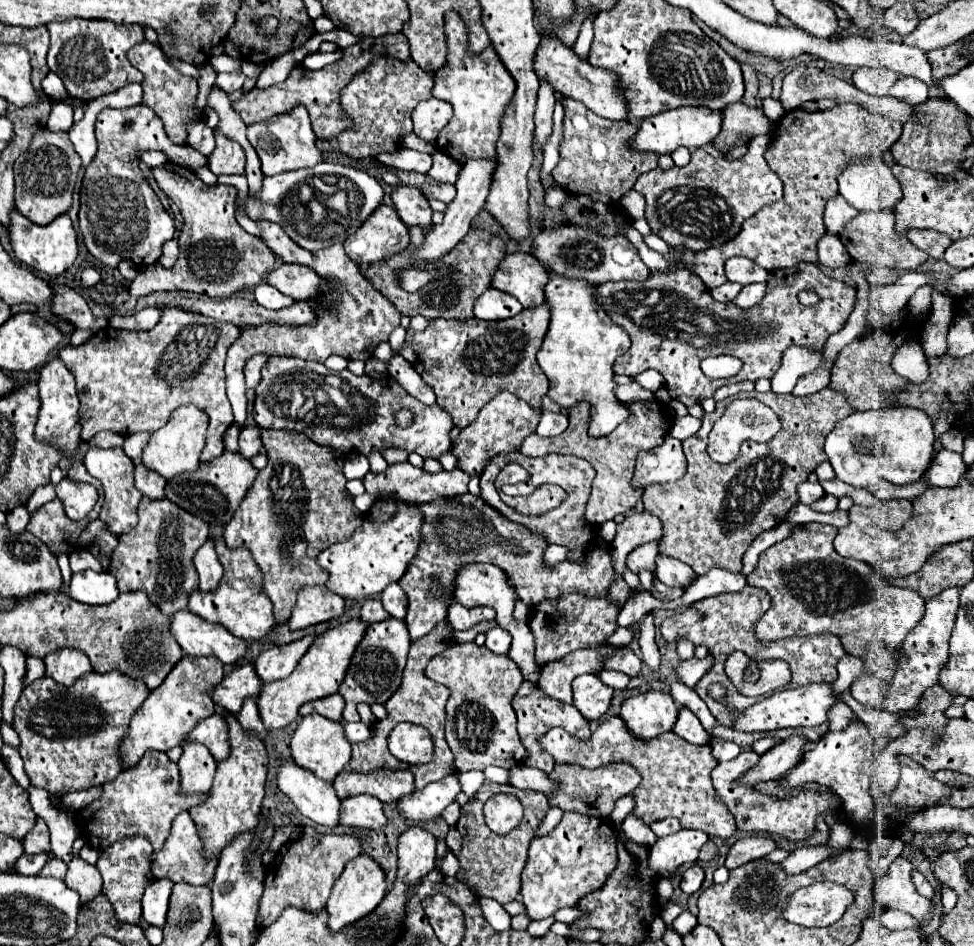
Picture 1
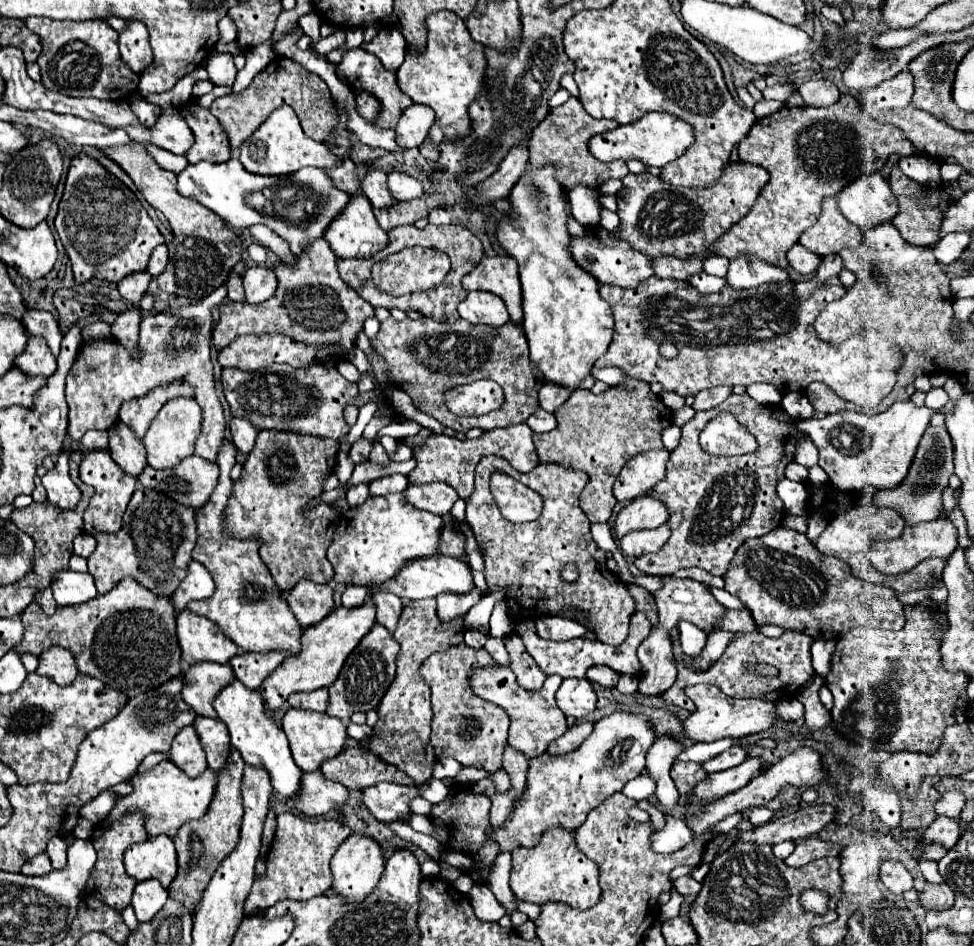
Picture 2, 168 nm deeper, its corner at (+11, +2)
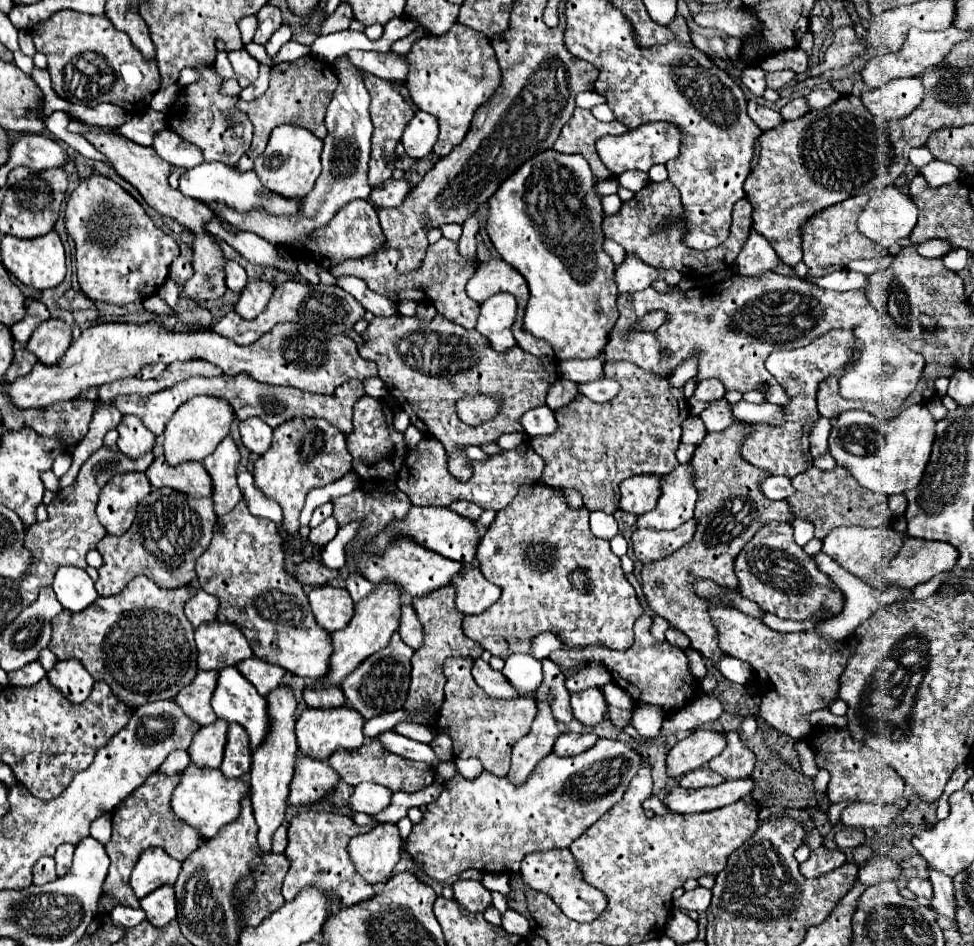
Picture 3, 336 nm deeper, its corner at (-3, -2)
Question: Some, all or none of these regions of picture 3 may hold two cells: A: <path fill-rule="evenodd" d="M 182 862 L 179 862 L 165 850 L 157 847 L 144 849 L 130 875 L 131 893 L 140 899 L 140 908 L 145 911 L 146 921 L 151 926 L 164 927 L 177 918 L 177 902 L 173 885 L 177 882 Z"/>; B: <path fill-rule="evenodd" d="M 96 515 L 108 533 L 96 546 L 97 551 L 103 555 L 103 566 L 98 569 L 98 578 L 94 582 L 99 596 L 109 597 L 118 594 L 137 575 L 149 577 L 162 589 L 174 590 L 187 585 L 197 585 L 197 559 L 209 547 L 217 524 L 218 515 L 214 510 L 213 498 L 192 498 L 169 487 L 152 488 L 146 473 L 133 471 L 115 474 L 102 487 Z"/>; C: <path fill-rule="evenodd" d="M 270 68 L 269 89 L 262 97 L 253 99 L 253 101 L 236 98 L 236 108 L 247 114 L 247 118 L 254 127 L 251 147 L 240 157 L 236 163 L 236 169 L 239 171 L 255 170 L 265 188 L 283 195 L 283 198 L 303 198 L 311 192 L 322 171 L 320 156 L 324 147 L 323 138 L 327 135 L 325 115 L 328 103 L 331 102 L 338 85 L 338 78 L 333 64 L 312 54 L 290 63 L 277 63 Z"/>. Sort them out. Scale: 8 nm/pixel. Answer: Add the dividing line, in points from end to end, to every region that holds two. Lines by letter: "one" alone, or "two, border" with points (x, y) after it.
A: two, border (172, 886), (170, 884), (163, 884), (140, 899)
B: two, border (151, 487), (136, 506), (135, 515), (129, 528), (121, 534), (108, 534)
C: two, border (322, 140), (303, 126), (281, 123), (270, 133), (265, 147), (253, 160), (254, 169)

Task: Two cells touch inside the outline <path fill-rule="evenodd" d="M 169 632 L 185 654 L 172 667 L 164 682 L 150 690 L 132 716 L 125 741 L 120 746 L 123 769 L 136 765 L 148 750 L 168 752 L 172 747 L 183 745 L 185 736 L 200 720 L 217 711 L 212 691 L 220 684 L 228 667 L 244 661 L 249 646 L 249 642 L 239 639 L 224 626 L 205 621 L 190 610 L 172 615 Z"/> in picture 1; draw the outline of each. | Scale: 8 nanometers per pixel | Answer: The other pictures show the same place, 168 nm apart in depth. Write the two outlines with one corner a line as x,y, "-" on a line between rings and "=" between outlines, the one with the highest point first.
190,610
172,615
169,632
186,655
215,656
227,668
244,661
249,646
224,626
205,621
=
184,654
164,678
164,682
150,690
148,697
132,716
125,741
120,746
123,769
136,765
148,750
168,752
172,747
183,745
185,736
200,720
217,711
212,691
224,678
226,669
225,664
215,656
194,657

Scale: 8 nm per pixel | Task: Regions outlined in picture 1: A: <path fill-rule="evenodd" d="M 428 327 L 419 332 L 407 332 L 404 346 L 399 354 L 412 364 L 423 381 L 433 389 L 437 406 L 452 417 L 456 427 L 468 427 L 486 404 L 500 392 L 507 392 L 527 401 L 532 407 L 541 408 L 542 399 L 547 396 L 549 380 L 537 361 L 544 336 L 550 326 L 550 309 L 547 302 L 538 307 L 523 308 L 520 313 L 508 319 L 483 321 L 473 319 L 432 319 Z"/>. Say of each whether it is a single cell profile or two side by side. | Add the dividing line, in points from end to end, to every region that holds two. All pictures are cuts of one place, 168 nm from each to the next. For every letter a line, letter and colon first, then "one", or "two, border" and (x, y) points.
A: one

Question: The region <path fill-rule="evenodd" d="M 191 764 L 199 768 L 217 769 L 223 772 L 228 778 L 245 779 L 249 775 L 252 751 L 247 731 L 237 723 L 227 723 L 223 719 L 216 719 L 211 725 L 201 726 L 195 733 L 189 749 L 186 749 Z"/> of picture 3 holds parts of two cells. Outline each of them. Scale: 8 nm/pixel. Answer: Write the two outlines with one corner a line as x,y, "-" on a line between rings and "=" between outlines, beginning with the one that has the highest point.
216,719
211,725
201,726
195,733
191,746
186,751
191,764
199,768
220,768
227,740
228,723
=
228,723
227,740
220,770
228,778
245,779
249,775
252,751
247,731
237,723

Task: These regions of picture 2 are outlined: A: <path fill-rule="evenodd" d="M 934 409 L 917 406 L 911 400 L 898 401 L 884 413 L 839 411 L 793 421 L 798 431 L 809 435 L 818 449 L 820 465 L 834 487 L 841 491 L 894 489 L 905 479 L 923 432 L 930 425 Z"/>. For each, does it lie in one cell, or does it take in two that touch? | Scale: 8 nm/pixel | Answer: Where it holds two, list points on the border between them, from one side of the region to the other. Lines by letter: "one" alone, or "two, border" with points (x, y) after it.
A: one

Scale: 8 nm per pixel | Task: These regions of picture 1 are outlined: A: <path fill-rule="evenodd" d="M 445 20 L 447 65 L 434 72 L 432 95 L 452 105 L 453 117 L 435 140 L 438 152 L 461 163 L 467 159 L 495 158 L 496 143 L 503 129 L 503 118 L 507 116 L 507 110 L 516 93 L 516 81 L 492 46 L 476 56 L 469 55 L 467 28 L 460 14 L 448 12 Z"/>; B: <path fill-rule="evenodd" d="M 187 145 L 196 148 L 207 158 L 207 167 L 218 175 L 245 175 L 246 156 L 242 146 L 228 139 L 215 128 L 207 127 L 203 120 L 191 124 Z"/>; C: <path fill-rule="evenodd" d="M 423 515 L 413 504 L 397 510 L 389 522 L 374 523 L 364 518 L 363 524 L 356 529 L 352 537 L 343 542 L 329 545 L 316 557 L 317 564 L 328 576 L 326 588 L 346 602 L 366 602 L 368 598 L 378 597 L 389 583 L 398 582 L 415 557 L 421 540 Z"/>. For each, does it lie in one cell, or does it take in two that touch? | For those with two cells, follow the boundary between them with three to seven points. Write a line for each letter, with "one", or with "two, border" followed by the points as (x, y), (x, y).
A: one
B: two, border (214, 130), (214, 147), (207, 158)
C: one

